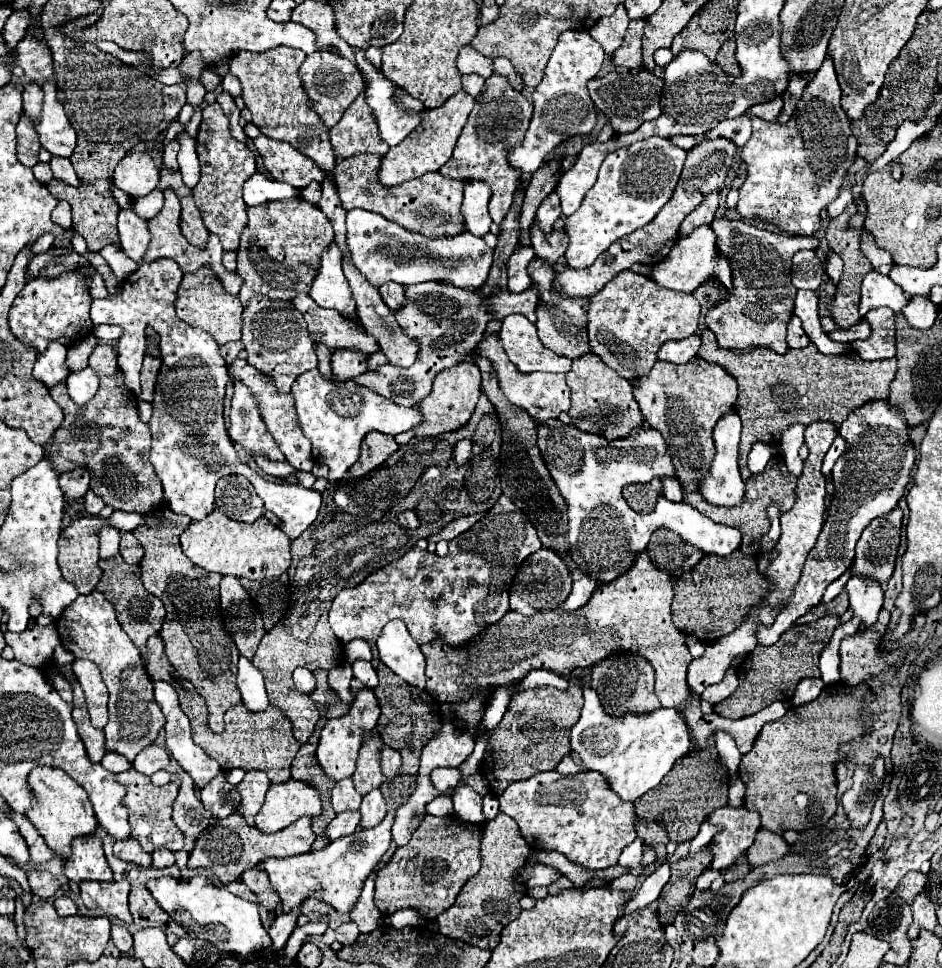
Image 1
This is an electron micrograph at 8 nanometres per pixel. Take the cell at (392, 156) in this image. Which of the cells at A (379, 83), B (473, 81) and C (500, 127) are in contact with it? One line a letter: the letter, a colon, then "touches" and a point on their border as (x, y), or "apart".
A: touches (408, 133)
B: touches (468, 92)
C: touches (458, 136)

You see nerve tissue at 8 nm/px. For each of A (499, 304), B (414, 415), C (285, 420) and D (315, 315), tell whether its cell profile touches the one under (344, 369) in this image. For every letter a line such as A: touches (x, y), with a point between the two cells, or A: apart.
A: touches (360, 374)
B: touches (343, 380)
C: apart
D: touches (351, 349)

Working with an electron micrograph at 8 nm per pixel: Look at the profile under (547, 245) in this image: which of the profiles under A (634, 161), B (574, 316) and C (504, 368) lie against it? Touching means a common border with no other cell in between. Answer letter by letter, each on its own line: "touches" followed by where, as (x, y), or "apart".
A: touches (569, 241)
B: touches (545, 261)
C: apart

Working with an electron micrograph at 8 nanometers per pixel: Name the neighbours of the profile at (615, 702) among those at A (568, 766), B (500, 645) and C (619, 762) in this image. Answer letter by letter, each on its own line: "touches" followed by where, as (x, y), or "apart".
A: apart
B: touches (642, 658)
C: touches (611, 714)

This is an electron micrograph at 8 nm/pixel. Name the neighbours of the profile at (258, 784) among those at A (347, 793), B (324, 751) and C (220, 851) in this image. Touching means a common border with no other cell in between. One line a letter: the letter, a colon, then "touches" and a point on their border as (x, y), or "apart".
A: apart
B: apart
C: touches (246, 819)

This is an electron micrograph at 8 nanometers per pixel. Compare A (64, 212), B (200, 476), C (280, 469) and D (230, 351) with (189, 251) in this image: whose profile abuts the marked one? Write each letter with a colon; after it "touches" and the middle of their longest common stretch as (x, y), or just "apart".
A: apart
B: touches (149, 240)
C: apart
D: apart

